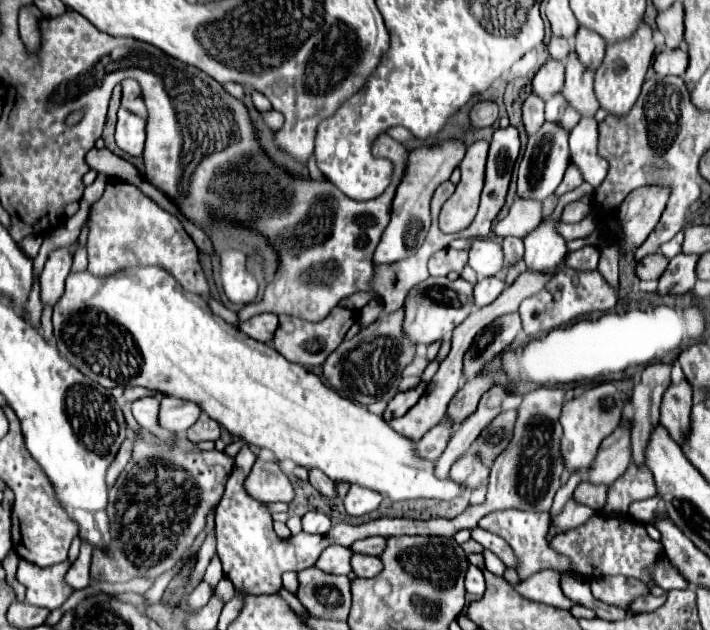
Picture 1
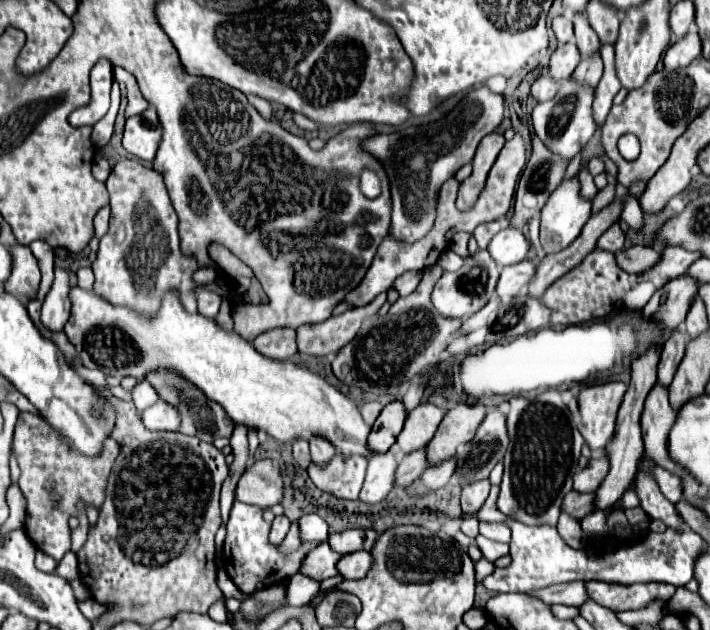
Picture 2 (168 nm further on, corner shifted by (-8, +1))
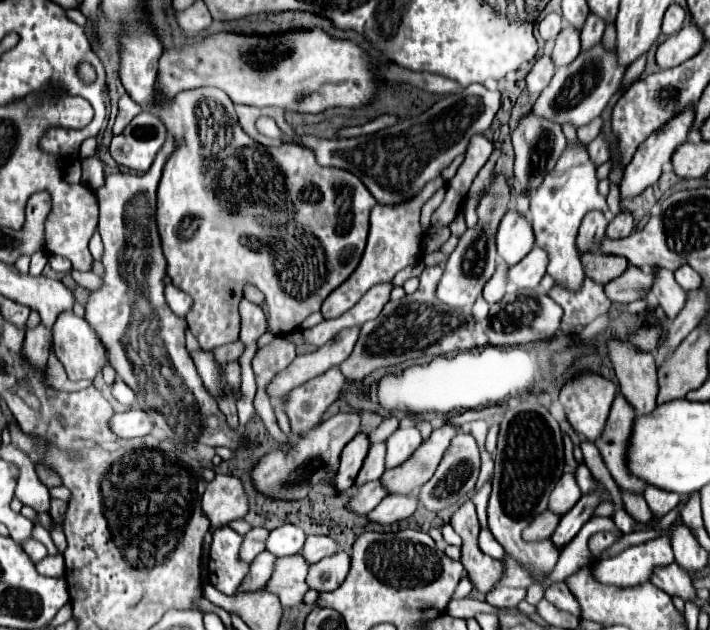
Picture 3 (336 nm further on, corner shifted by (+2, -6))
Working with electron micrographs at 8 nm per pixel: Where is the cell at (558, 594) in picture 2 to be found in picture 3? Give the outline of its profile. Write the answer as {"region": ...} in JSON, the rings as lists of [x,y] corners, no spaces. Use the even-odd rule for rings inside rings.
{"region":[[[492,589],[486,595],[486,603],[494,607],[506,607],[506,609],[518,607],[518,603],[524,599],[526,599],[526,589]]]}

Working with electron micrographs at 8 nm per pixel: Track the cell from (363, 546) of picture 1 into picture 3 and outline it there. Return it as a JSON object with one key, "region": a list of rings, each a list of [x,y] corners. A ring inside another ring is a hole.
{"region":[[[310,535],[306,539],[306,545],[302,549],[302,555],[312,561],[312,563],[318,563],[320,559],[328,557],[328,555],[334,555],[340,551],[340,543],[326,537],[326,535]]]}

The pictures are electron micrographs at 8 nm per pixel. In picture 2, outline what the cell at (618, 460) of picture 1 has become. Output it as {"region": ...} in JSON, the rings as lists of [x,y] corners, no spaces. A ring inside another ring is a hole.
{"region":[[[602,456],[598,460],[590,460],[588,466],[574,474],[574,490],[576,492],[596,492],[608,474],[608,458]]]}

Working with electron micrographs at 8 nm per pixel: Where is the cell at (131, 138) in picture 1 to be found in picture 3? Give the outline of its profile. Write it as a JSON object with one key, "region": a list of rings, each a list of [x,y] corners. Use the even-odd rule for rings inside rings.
{"region":[[[142,111],[120,135],[114,135],[110,155],[118,165],[146,171],[150,169],[158,149],[164,145],[164,139],[166,129],[162,121],[152,111]]]}

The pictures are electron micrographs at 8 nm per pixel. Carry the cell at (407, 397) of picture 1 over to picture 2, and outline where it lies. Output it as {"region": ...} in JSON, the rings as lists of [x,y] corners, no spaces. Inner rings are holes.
{"region":[[[396,400],[384,406],[368,436],[368,446],[372,446],[372,452],[388,452],[390,446],[396,442],[396,436],[400,434],[404,420],[406,420],[406,410],[402,402]]]}

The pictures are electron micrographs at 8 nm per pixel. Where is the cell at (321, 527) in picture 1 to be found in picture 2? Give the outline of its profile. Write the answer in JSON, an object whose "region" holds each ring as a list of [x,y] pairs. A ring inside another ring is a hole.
{"region":[[[306,514],[298,524],[302,542],[324,542],[328,538],[328,524],[318,514]]]}

